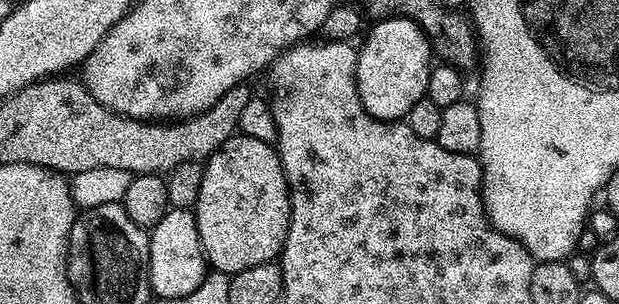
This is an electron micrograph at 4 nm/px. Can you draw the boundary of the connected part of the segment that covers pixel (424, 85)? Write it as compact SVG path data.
M386 19L373 26L372 31L367 31L364 47L361 45L358 50L356 91L364 110L375 118L387 122L407 119L410 108L428 93L428 77L434 62L429 37L410 19Z

